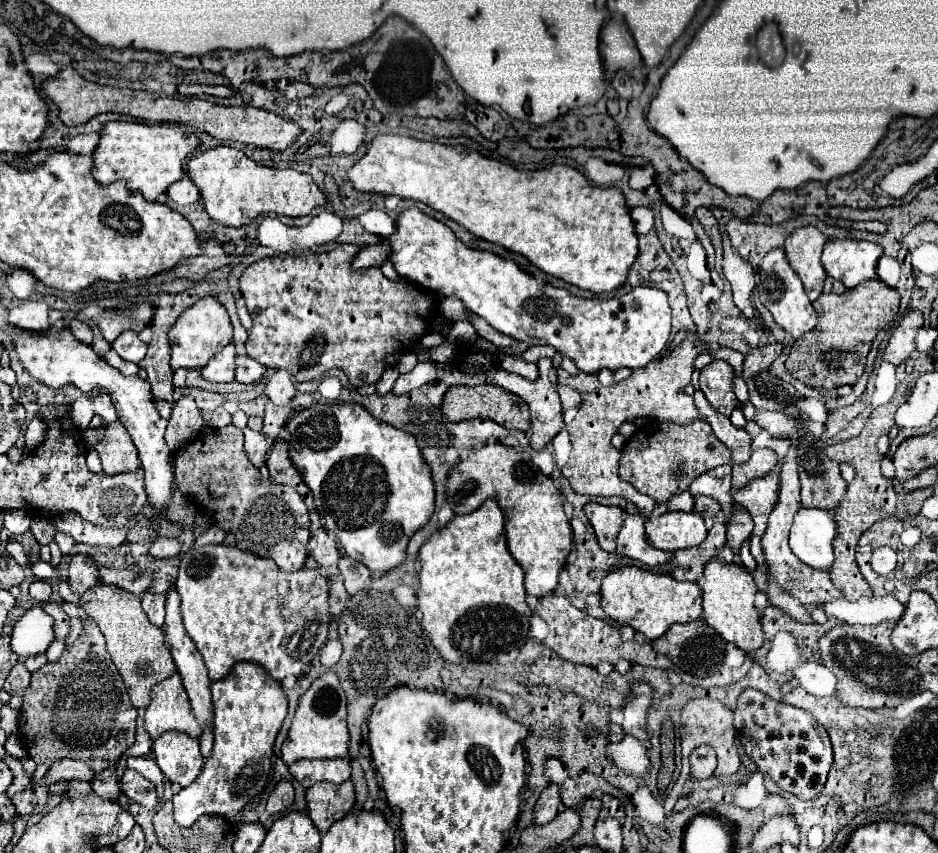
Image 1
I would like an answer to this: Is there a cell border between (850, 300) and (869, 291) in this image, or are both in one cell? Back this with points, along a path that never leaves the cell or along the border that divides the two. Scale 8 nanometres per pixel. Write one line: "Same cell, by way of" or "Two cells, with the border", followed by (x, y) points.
Same cell, by way of (859, 298)

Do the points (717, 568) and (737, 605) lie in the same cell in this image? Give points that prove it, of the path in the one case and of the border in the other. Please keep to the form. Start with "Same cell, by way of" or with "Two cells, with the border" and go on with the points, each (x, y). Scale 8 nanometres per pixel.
Same cell, by way of (723, 587)

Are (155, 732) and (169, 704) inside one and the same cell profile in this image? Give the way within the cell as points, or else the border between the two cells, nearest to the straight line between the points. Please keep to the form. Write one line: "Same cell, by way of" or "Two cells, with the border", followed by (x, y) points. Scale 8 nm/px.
Same cell, by way of (153, 726)

